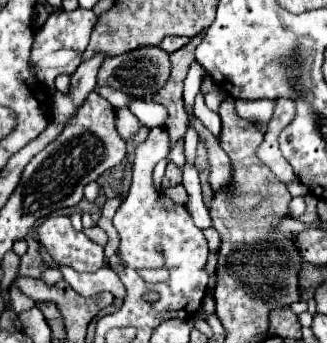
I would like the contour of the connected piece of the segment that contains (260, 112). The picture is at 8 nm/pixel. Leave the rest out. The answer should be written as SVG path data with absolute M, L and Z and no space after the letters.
M235 100L235 110L241 118L254 125L269 122L275 110L275 100Z

